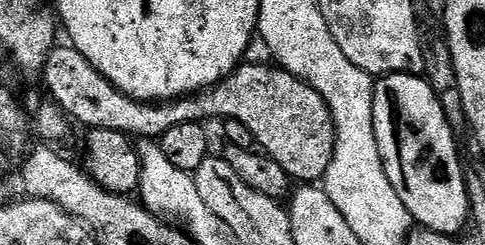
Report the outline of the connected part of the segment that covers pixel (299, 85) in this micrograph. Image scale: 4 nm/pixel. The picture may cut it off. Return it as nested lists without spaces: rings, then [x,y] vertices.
[[[55,46],[51,50],[46,65],[42,67],[40,79],[46,83],[46,88],[50,91],[49,99],[57,104],[75,125],[83,124],[83,129],[86,130],[91,128],[116,130],[125,132],[131,138],[158,140],[164,134],[168,134],[172,126],[218,120],[223,116],[226,120],[235,120],[244,131],[250,132],[251,138],[255,140],[253,143],[270,159],[275,160],[288,173],[291,181],[301,182],[306,186],[325,181],[328,166],[332,166],[332,154],[336,151],[334,119],[318,91],[312,85],[305,84],[300,78],[293,76],[291,72],[285,72],[270,62],[265,62],[266,64],[243,62],[234,71],[228,73],[220,83],[213,84],[211,88],[206,88],[202,92],[177,100],[147,102],[134,100],[128,94],[121,92],[92,66],[92,62],[88,62],[88,58],[84,58],[84,54],[77,52],[73,46],[65,47]]]

